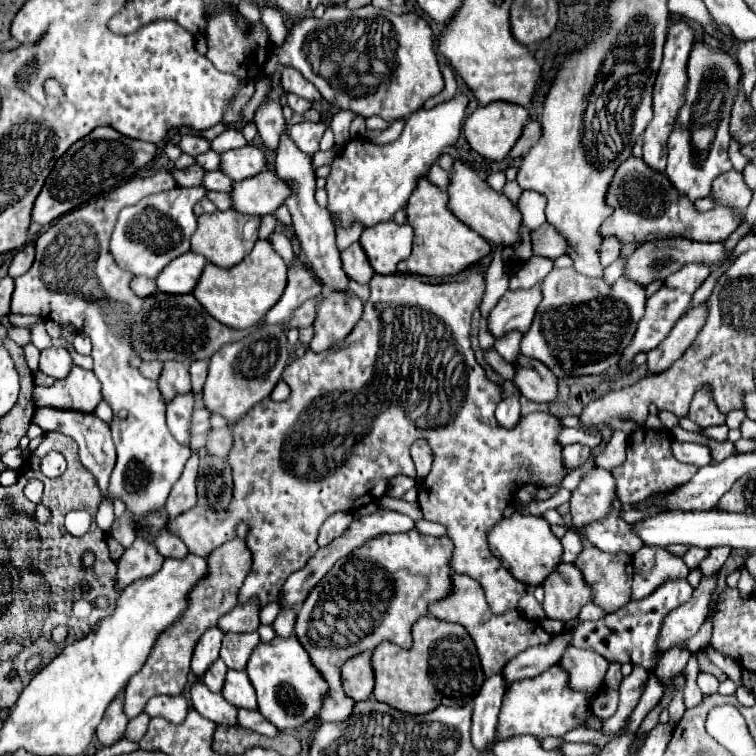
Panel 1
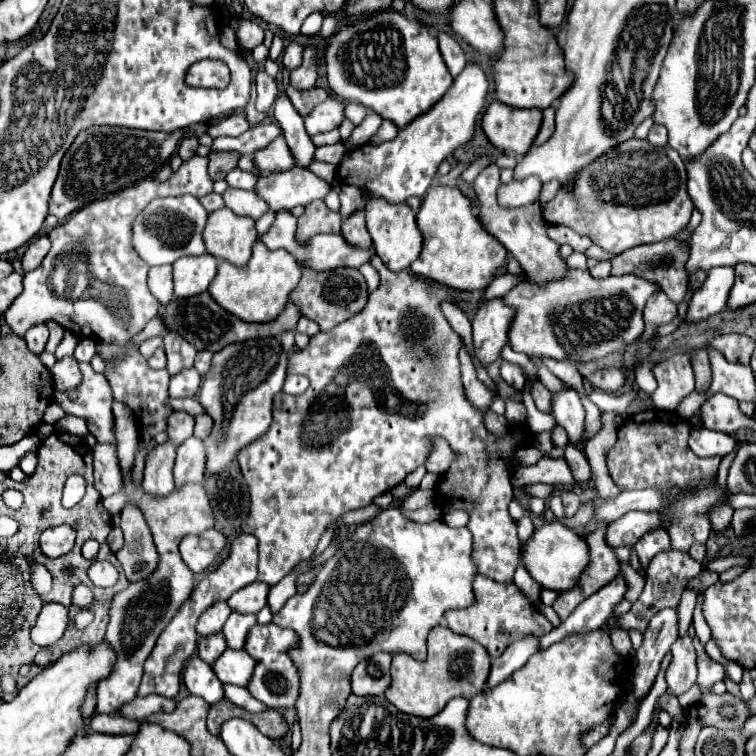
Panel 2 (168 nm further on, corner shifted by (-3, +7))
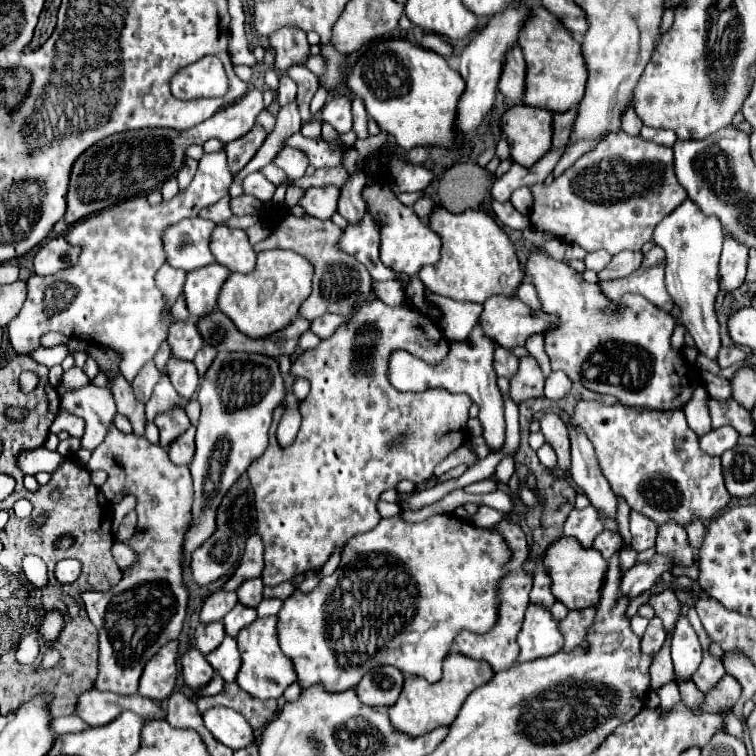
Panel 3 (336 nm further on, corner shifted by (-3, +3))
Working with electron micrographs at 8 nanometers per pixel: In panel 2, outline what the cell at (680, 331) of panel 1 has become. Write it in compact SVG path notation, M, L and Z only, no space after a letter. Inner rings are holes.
M713 267L707 271L707 281L689 301L689 309L685 313L683 323L697 323L703 321L719 311L723 311L727 303L729 289L733 285L735 273L733 267Z

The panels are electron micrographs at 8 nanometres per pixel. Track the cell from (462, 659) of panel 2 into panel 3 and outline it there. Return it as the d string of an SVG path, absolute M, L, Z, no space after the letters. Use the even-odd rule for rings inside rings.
M449 653L443 661L443 679L439 683L427 683L423 677L405 677L405 685L399 701L389 709L389 721L401 733L409 737L421 737L441 725L451 725L471 691L487 683L493 671L483 661L473 661L459 653Z

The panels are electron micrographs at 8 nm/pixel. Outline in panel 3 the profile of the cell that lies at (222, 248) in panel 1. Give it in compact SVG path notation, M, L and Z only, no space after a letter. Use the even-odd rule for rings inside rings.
M219 225L211 237L211 253L217 263L231 271L249 273L255 269L255 251L247 241L247 235L241 229L229 229Z

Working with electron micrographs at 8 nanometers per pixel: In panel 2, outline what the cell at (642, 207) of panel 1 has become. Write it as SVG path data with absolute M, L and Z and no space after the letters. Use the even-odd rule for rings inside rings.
M631 139L593 161L575 179L573 193L559 193L543 209L547 223L565 225L579 235L587 235L595 245L623 253L643 243L657 243L683 233L689 225L693 201L687 193L687 169L677 151L655 147L649 141Z

